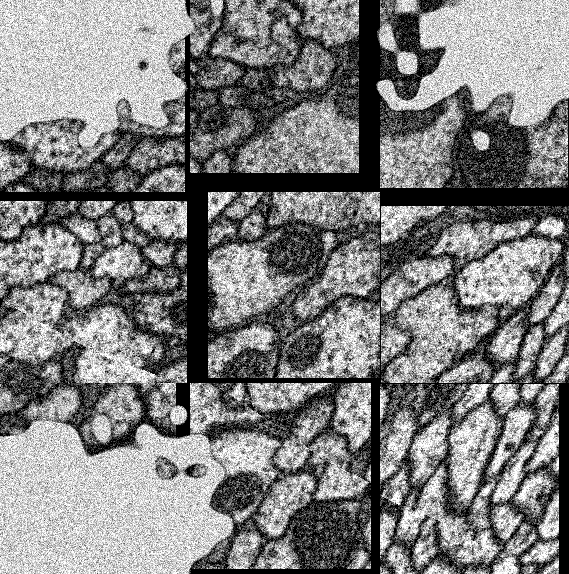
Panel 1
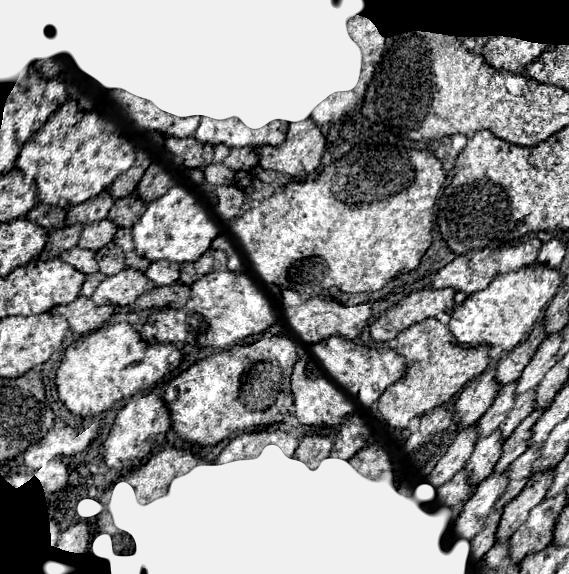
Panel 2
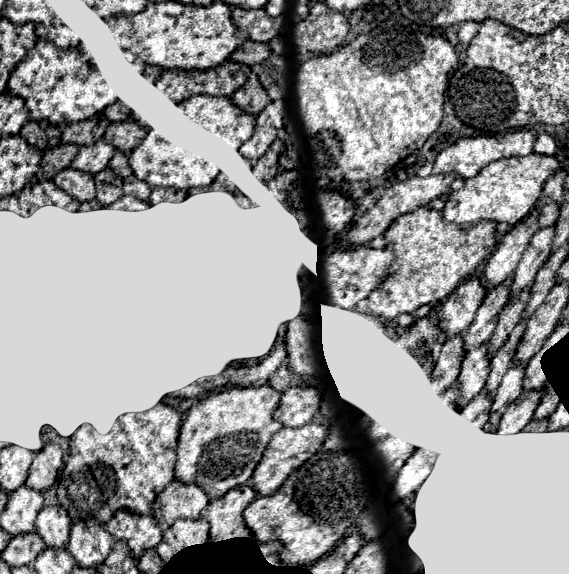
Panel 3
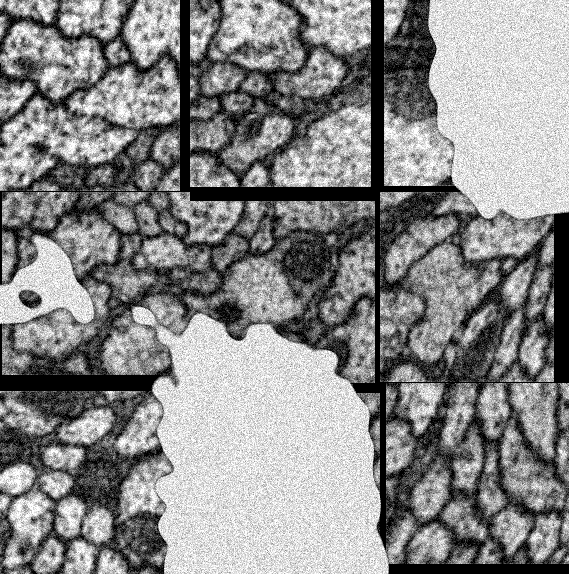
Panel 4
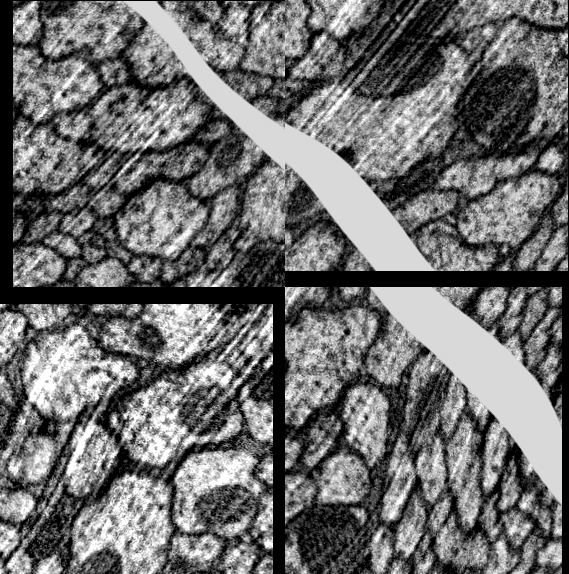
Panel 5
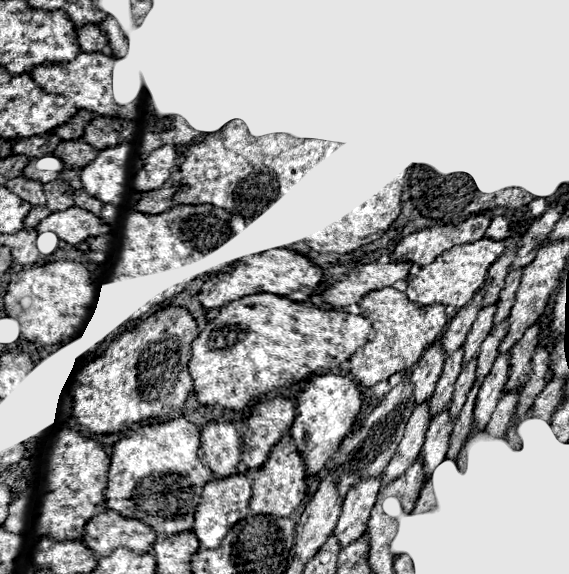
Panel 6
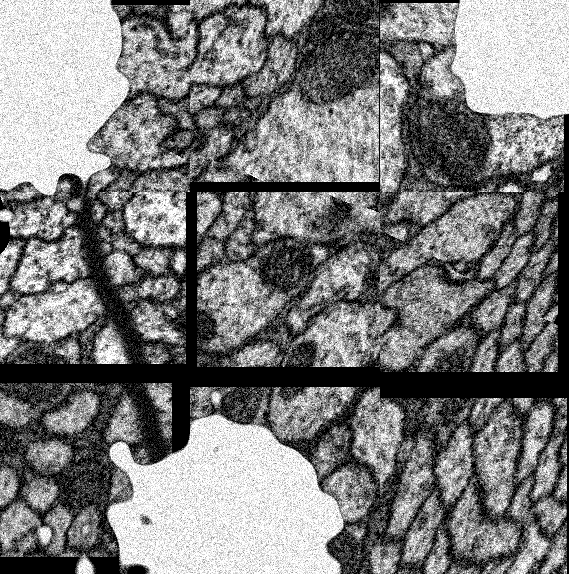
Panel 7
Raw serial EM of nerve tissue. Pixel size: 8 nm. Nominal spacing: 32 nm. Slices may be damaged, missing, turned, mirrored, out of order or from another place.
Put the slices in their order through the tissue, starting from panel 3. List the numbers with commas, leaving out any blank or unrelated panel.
3, 6, 2, 5, 7, 1, 4

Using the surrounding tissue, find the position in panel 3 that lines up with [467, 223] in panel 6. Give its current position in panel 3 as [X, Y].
[510, 138]

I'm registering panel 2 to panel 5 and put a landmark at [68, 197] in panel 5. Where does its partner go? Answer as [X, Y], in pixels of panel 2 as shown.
[91, 209]

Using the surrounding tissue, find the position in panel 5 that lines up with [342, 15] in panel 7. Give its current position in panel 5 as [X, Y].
[401, 29]

